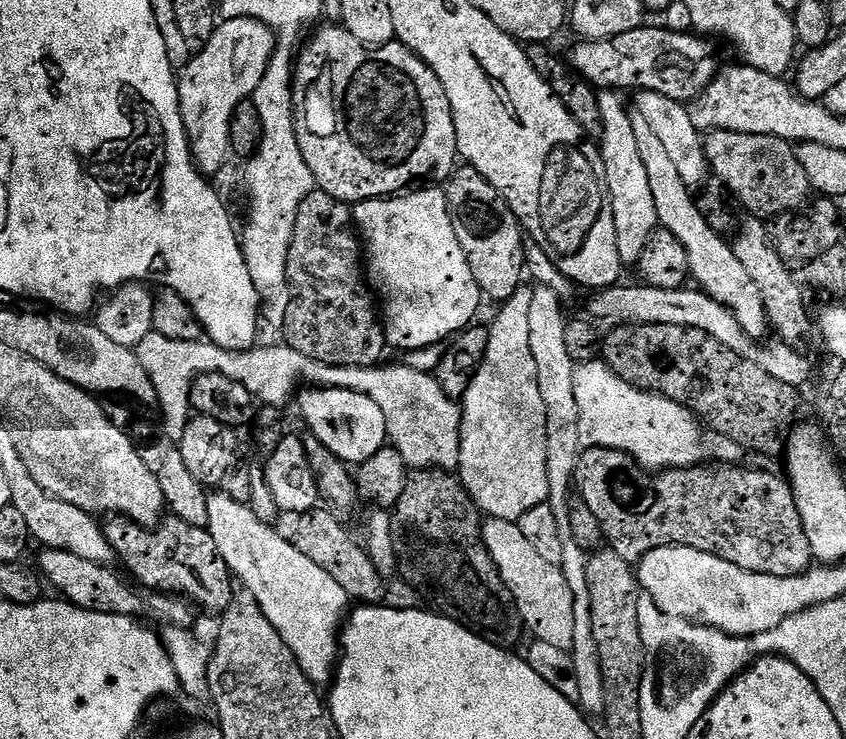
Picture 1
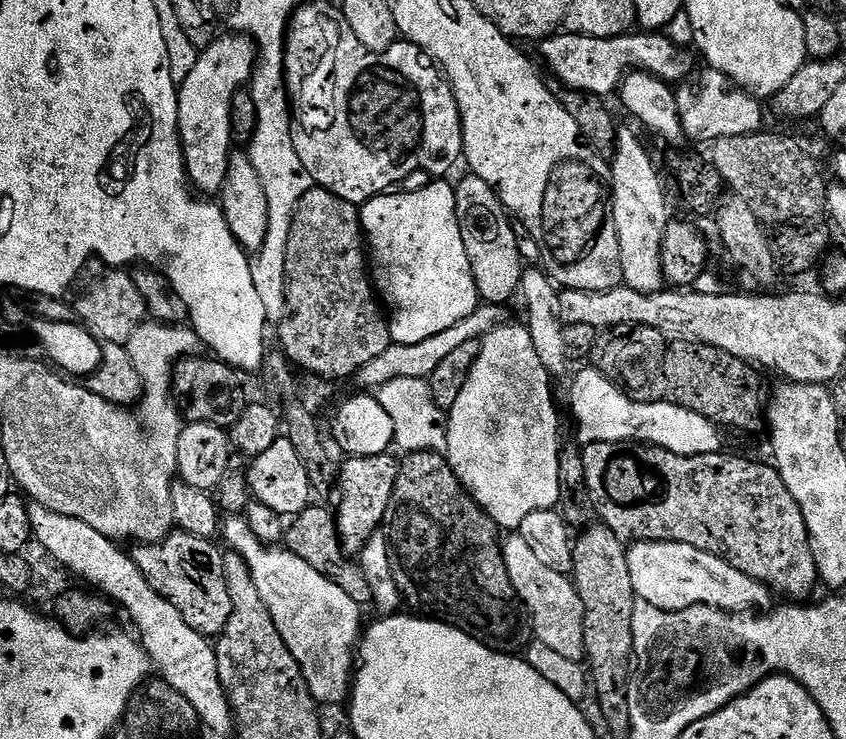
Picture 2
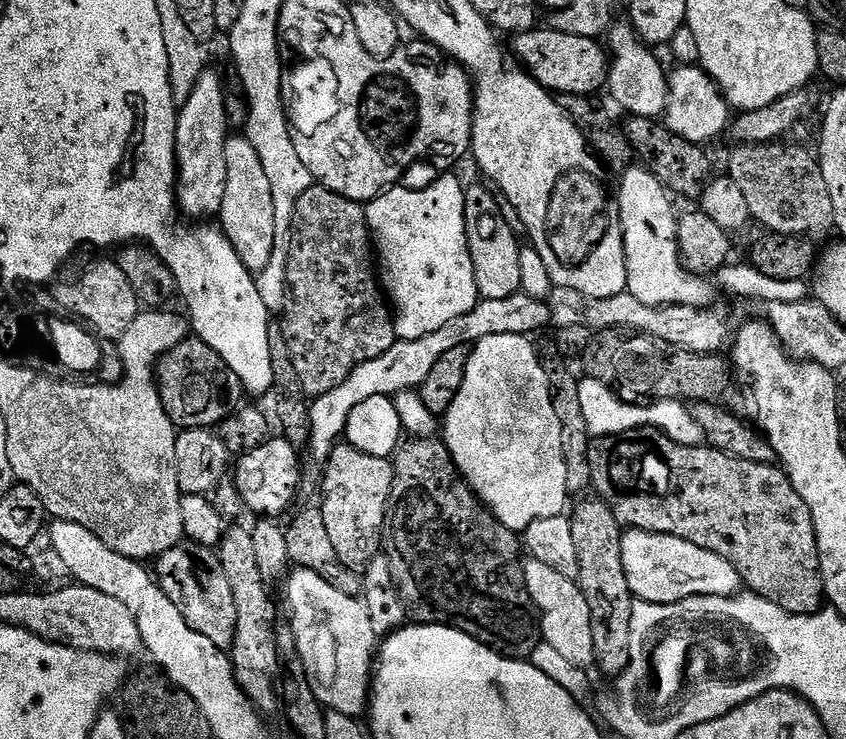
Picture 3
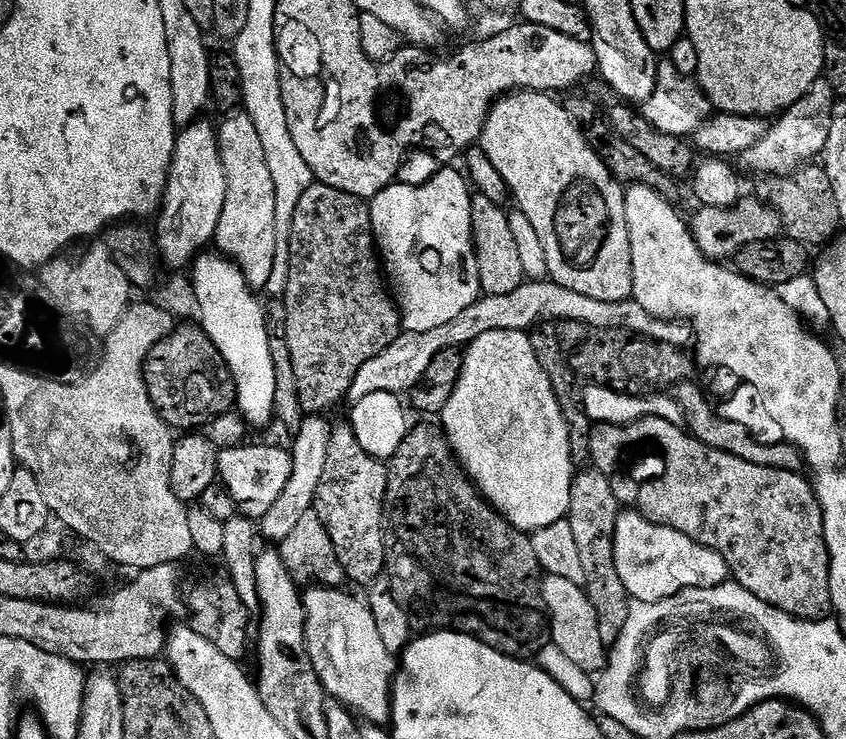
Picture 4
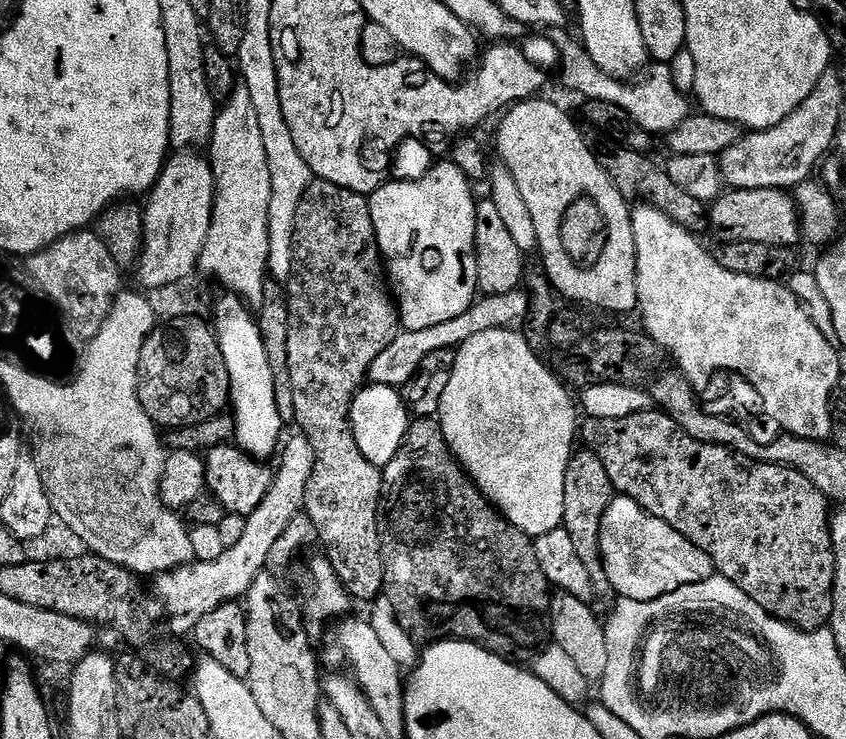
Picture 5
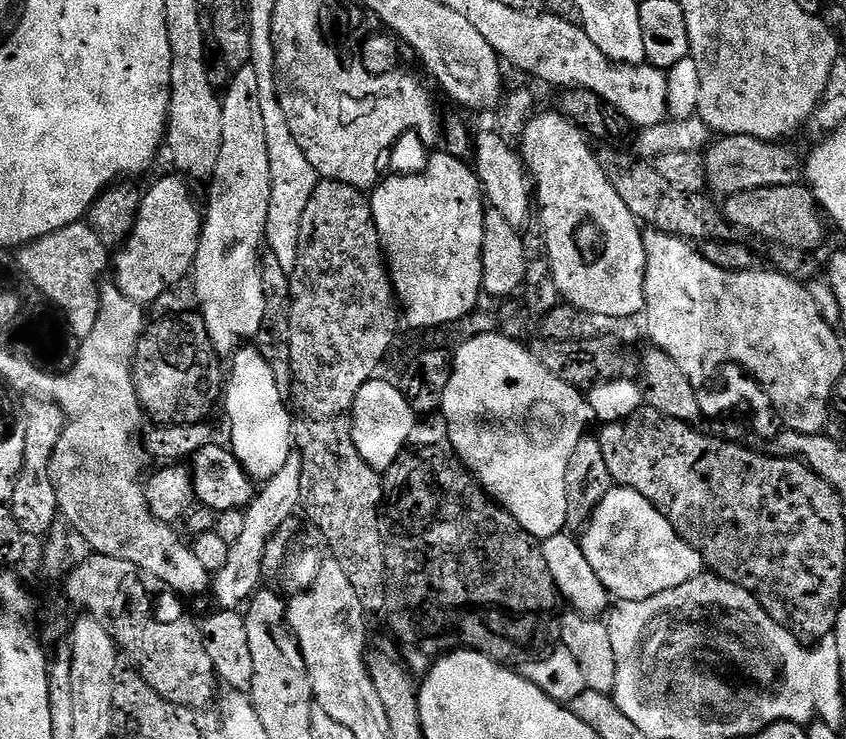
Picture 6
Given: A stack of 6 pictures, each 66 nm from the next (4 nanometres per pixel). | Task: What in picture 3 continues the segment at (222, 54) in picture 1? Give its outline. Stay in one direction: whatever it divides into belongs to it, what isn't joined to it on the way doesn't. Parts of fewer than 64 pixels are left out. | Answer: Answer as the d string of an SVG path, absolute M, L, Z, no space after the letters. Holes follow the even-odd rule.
M205 70L198 78L190 98L179 105L176 117L176 203L183 215L185 212L186 215L193 216L193 221L204 222L219 217L222 198L226 198L226 142L229 135L224 105L224 80L218 73Z

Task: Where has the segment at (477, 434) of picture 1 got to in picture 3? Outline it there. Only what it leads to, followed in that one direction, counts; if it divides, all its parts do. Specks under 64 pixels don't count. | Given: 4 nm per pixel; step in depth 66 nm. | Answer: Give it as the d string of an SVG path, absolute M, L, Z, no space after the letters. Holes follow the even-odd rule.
M494 334L494 338L482 338L476 343L468 354L466 378L462 378L462 390L458 390L458 398L454 398L450 410L442 418L442 439L448 448L448 453L452 455L452 461L456 463L460 475L464 477L468 487L475 492L480 503L494 513L498 522L502 522L502 526L506 526L517 534L523 533L524 529L530 526L530 522L536 522L538 518L554 518L561 515L569 507L568 501L570 501L570 495L566 488L566 465L562 458L561 423L558 422L558 417L554 414L549 383L539 361L537 345L530 341L528 336L519 336L518 334Z

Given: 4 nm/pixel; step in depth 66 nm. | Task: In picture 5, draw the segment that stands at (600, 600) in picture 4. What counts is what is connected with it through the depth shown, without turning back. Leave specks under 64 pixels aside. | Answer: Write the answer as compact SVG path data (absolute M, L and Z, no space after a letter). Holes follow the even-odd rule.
M590 450L577 451L568 463L566 470L566 486L564 487L564 522L563 527L574 541L574 550L578 558L590 570L592 586L597 597L613 595L612 583L606 578L604 563L600 557L600 523L606 510L614 499L614 489L610 482L610 474L606 474L606 466L602 466L602 458L598 458Z

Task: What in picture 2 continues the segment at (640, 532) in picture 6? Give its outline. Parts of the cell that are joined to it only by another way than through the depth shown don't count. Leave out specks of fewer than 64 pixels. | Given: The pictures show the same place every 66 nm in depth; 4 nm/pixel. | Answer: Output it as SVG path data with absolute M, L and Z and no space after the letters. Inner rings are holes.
M637 540L628 548L628 565L630 566L630 582L634 582L637 597L650 606L658 606L658 610L677 612L692 608L696 604L706 604L711 608L720 608L724 612L747 613L749 610L764 610L769 607L770 590L767 586L734 570L734 566L730 566L722 558L698 550L694 546L665 540Z

